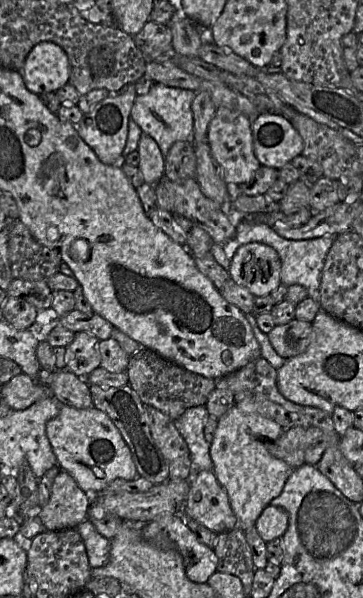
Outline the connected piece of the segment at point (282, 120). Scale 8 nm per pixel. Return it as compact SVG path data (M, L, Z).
M262 112L250 120L254 153L262 166L280 170L302 155L303 139L283 115Z

